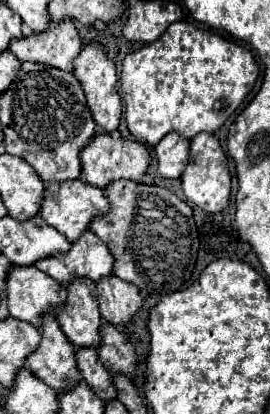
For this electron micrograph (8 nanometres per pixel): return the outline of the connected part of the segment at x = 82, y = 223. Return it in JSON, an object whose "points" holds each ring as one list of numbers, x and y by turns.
{"points":[[64,181,62,185,46,185,46,205,42,207,40,217,54,229,58,229,70,243,76,243,82,233,88,231,88,225,94,217,106,215,110,211,110,203,102,189,94,189,84,181]]}

